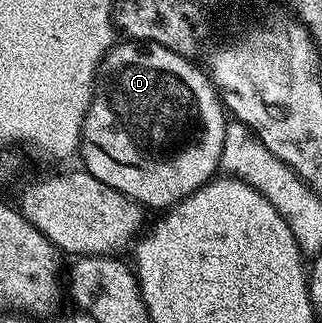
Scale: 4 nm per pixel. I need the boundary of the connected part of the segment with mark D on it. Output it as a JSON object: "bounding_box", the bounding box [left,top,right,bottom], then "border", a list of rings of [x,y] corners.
{"bounding_box":[79,40,227,212],"border":[[[125,40],[125,43],[114,45],[109,51],[103,63],[103,69],[99,74],[100,89],[96,91],[95,101],[89,106],[89,112],[85,117],[85,127],[82,130],[83,143],[79,151],[79,158],[82,158],[83,168],[95,180],[103,180],[107,188],[115,188],[115,192],[123,192],[133,202],[142,207],[154,206],[157,212],[164,211],[170,206],[182,202],[187,196],[205,186],[218,173],[221,165],[221,153],[223,152],[223,136],[227,125],[227,111],[221,105],[221,97],[217,95],[217,87],[213,85],[213,79],[209,77],[204,69],[201,70],[195,63],[184,54],[176,54],[171,48],[163,48],[154,42],[142,42]]]}

